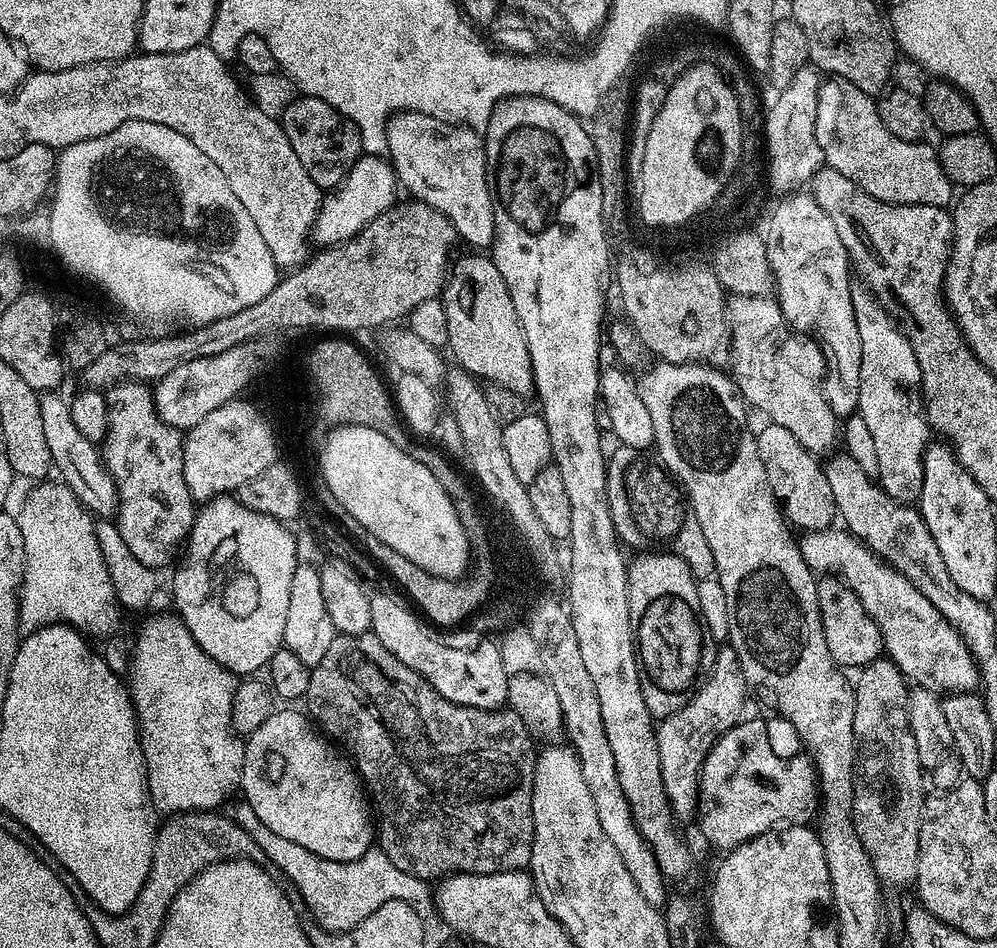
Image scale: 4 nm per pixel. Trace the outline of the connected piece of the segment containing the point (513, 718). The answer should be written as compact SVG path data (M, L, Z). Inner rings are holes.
M337 634L311 673L307 711L329 737L337 736L348 747L347 755L370 789L378 813L379 847L398 870L436 882L457 872L518 872L531 865L532 787L538 752L532 749L533 737L518 713L467 708L442 698L371 634Z

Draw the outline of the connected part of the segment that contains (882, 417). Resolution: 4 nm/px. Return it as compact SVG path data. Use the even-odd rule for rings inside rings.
M853 287L852 301L858 338L862 338L858 415L874 438L880 487L899 504L912 506L922 494L924 451L930 443L930 425L924 414L924 393L920 387L922 370L903 327L867 288Z

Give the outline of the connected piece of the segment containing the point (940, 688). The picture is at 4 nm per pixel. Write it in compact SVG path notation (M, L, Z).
M842 528L803 533L798 545L812 571L837 574L843 585L859 598L865 613L873 618L881 630L887 657L898 666L906 680L939 696L977 691L980 667L976 665L966 642L902 573L890 567Z

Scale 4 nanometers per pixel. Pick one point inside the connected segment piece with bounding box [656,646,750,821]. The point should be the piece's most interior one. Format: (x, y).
(684, 739)

